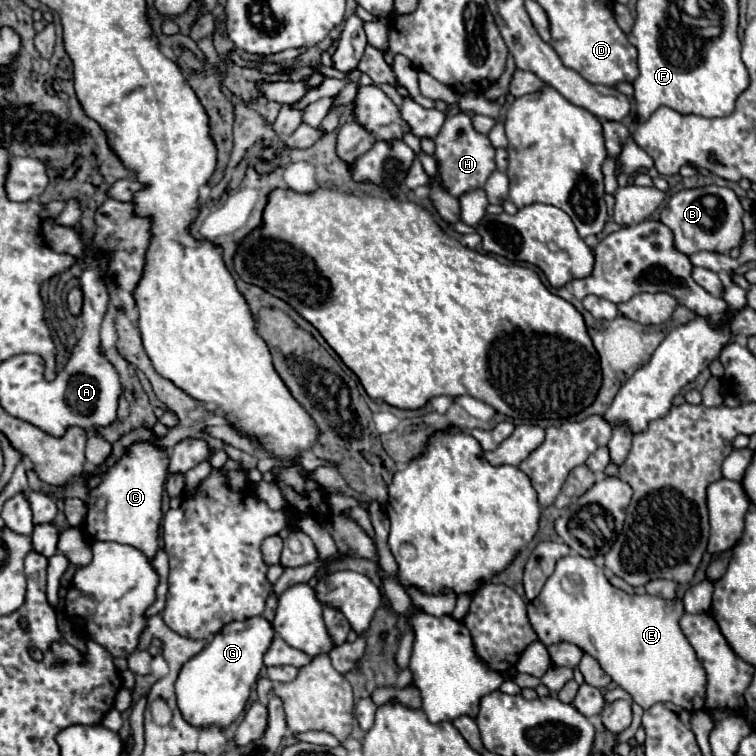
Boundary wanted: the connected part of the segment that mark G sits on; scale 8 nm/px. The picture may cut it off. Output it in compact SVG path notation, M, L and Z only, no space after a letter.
M260 616L226 624L210 646L188 660L180 670L176 680L176 702L182 718L194 728L230 726L246 706L250 688L256 684L262 668L262 656L268 650L268 644L272 644L272 638L272 624Z

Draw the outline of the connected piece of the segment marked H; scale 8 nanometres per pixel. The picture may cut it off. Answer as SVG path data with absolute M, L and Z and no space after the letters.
M460 112L456 116L448 116L440 134L434 138L436 142L436 162L438 162L438 172L442 178L444 188L452 196L460 196L472 188L482 188L488 180L488 176L494 172L494 148L488 140L488 136L476 132L472 128L470 116Z

